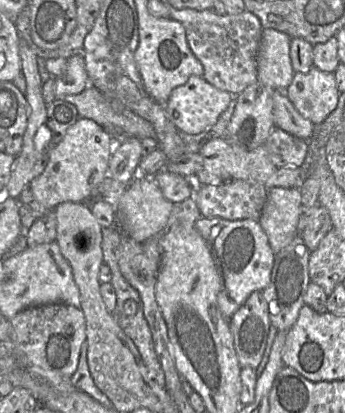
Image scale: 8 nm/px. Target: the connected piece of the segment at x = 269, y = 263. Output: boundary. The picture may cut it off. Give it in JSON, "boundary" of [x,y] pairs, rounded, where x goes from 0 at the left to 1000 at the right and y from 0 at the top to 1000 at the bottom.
{"boundary":[[[583,523],[568,535],[565,552],[600,586],[632,656],[638,702],[629,729],[635,746],[658,772],[670,772],[733,707],[762,705],[783,688],[797,613],[745,533],[664,535]]]}

